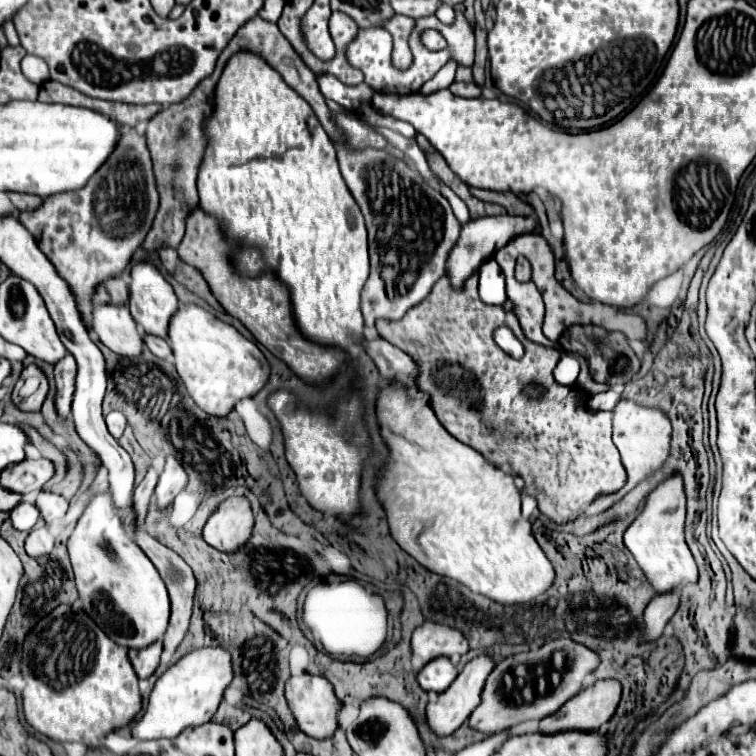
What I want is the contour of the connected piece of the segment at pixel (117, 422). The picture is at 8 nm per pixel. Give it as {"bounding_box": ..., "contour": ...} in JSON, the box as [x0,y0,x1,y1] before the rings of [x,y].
{"bounding_box":[106,411,126,439],"contour":[[[112,411],[106,415],[106,425],[108,425],[108,431],[114,439],[120,439],[122,437],[122,431],[126,427],[126,417],[120,413],[120,411]]]}

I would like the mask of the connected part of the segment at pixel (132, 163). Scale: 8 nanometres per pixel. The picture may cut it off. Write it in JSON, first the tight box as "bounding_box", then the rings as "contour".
{"bounding_box":[20,127,160,331],"contour":[[[120,127],[120,131],[118,147],[90,177],[86,187],[50,195],[40,207],[20,213],[20,223],[32,233],[50,263],[54,263],[58,275],[70,283],[70,291],[74,291],[82,323],[88,331],[94,311],[92,293],[100,283],[124,273],[132,255],[142,247],[160,203],[146,137],[132,127]]]}

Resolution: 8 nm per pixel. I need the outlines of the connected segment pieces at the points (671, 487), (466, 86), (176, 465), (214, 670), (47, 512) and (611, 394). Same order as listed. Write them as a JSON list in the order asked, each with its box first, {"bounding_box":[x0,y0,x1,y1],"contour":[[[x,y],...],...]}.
[{"bounding_box":[624,473,698,593],"contour":[[[672,473],[660,481],[644,501],[642,511],[624,531],[624,543],[646,573],[656,593],[682,589],[686,583],[698,581],[698,569],[694,557],[684,541],[684,517],[686,517],[686,495],[682,475]]]},{"bounding_box":[448,81,482,97],"contour":[[[454,81],[448,89],[458,97],[480,97],[482,95],[482,87],[476,85],[476,83],[458,83],[458,81]]]},{"bounding_box":[154,455,188,509],"contour":[[[172,455],[166,459],[166,467],[162,477],[158,479],[154,497],[156,497],[156,507],[158,509],[166,509],[168,505],[172,505],[174,497],[186,487],[188,483],[188,475],[184,471],[184,467],[180,465],[180,461]]]},{"bounding_box":[132,647,232,741],"contour":[[[200,647],[186,653],[158,677],[144,717],[132,723],[132,735],[142,741],[160,737],[172,739],[186,727],[210,721],[222,701],[224,689],[232,683],[232,679],[232,659],[224,647]]]},{"bounding_box":[36,491,68,523],"contour":[[[40,491],[36,497],[36,507],[40,509],[40,515],[46,523],[52,523],[56,519],[62,519],[68,511],[68,501],[56,493]]]},{"bounding_box":[590,389,620,411],"contour":[[[608,389],[608,391],[596,393],[590,397],[590,401],[596,403],[596,409],[600,409],[600,411],[612,411],[616,407],[618,399],[620,399],[620,393],[616,389]]]}]

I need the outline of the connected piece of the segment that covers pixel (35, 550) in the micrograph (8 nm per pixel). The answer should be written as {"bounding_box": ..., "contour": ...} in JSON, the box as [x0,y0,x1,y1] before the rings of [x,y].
{"bounding_box":[24,527,54,559],"contour":[[[46,527],[34,529],[34,531],[30,531],[30,535],[24,541],[24,549],[34,559],[42,557],[42,555],[48,555],[54,549],[54,537],[48,533]]]}

